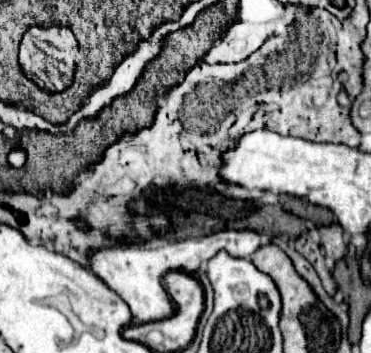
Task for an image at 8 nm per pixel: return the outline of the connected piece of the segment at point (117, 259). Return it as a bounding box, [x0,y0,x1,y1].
[91,230,261,324]

